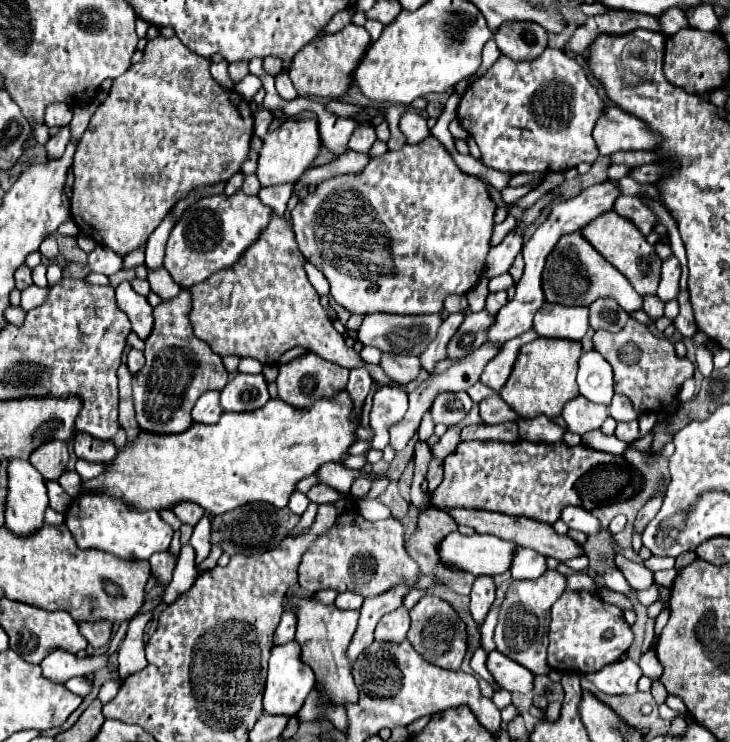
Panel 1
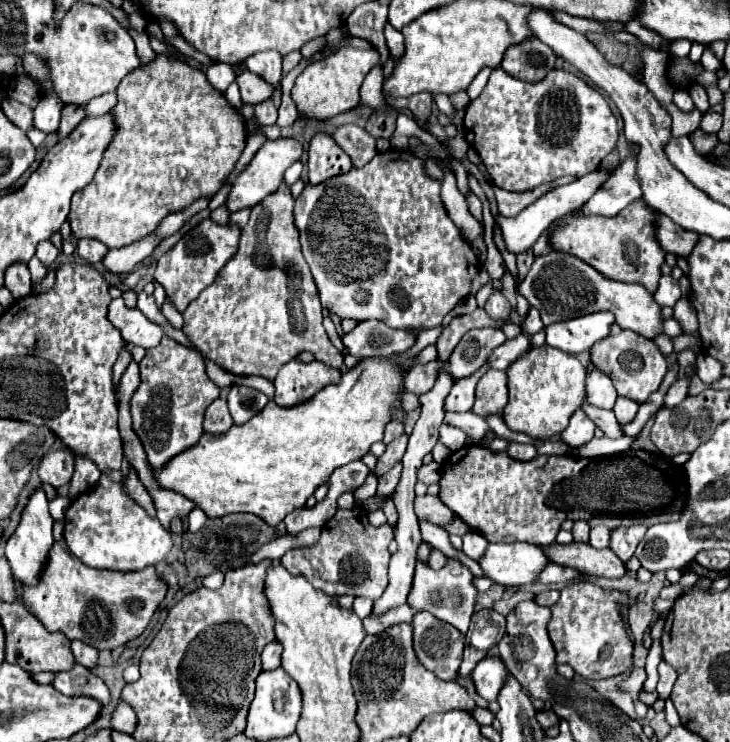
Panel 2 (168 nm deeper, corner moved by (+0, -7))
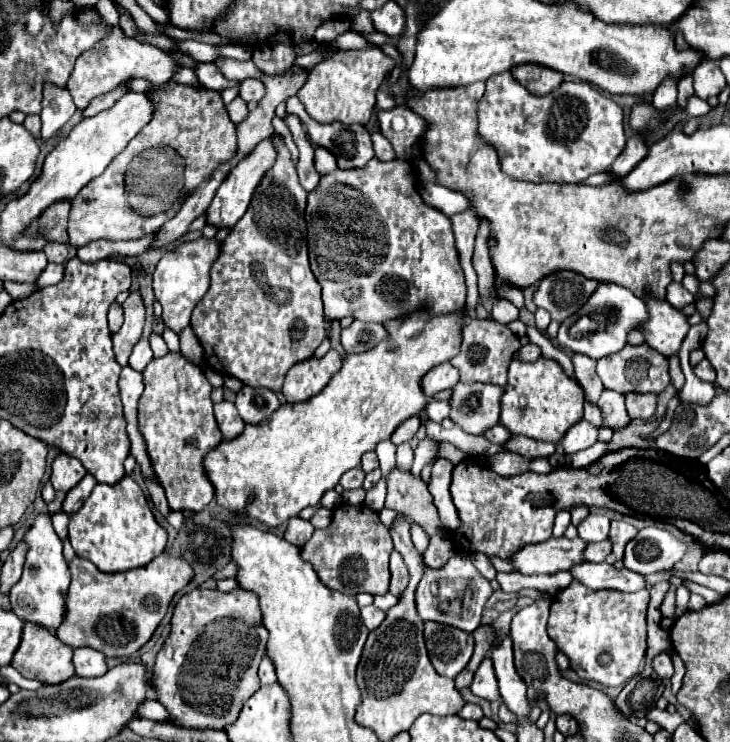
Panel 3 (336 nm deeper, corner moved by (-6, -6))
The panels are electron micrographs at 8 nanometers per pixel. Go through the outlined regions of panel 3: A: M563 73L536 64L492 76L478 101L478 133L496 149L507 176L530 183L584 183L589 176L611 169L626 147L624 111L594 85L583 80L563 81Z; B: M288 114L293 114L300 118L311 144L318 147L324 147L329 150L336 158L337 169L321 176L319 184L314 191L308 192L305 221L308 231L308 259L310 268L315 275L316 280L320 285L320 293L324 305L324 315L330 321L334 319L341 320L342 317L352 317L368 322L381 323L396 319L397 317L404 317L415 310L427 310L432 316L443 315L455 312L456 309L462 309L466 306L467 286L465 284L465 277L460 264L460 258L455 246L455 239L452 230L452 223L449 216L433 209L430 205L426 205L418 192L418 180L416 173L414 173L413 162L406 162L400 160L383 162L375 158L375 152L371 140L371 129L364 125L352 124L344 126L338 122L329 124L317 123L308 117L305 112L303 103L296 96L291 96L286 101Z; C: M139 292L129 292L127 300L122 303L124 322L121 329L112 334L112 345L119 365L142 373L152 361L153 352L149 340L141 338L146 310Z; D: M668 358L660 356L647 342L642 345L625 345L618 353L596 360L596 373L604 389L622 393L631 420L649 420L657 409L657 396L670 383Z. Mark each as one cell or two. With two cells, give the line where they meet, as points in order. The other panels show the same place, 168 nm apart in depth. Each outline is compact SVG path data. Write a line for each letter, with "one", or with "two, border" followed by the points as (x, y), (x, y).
A: two, border (510, 72), (528, 92), (536, 95), (547, 94), (564, 81)
B: two, border (374, 158), (356, 168), (338, 168)
C: two, border (140, 337), (132, 346), (127, 359), (128, 365)
D: two, border (657, 394), (655, 392), (629, 392), (625, 396)

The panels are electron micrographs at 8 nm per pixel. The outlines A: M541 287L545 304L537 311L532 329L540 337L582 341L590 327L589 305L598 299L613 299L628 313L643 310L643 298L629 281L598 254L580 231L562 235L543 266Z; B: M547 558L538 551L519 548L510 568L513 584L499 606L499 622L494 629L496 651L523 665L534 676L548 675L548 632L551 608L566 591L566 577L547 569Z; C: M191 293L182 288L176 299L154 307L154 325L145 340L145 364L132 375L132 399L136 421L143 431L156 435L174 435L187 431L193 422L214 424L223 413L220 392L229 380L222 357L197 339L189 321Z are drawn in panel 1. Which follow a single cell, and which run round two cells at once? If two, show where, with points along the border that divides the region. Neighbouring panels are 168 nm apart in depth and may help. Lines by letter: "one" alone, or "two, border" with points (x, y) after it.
A: two, border (545, 303), (558, 303), (567, 306), (580, 305), (588, 308)
B: two, border (547, 570), (534, 579), (514, 580)
C: two, border (220, 391), (215, 389), (207, 390), (194, 403), (191, 410), (191, 418), (194, 421)

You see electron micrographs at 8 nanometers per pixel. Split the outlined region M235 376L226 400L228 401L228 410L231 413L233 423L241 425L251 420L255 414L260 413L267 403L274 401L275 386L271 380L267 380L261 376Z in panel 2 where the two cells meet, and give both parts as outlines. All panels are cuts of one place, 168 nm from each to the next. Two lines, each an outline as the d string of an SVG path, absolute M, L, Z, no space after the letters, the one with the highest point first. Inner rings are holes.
M235 375L235 380L233 380L233 386L248 386L250 388L255 388L255 390L259 390L260 392L263 392L265 396L268 397L268 400L274 401L274 384L271 380L267 380L266 378L259 377L259 376L239 376Z
M232 385L228 395L226 398L228 410L231 413L233 423L238 425L251 420L255 414L260 413L266 404L270 402L263 392L248 386Z

